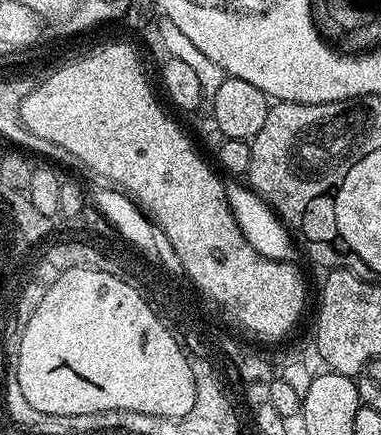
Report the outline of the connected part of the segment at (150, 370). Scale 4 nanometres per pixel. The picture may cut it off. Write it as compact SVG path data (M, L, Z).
M67 268L60 271L55 279L52 279L48 286L47 293L41 299L37 310L29 318L27 329L27 341L25 348L20 353L20 361L17 370L17 382L21 384L21 394L25 394L25 399L29 404L45 414L55 415L83 415L93 414L101 411L140 411L141 414L153 414L170 416L184 416L193 410L195 401L195 379L191 370L187 369L188 363L184 356L179 356L179 347L172 342L170 334L163 330L160 323L155 323L156 317L146 304L145 300L133 290L132 286L127 286L112 275L103 273L101 270L91 268Z

